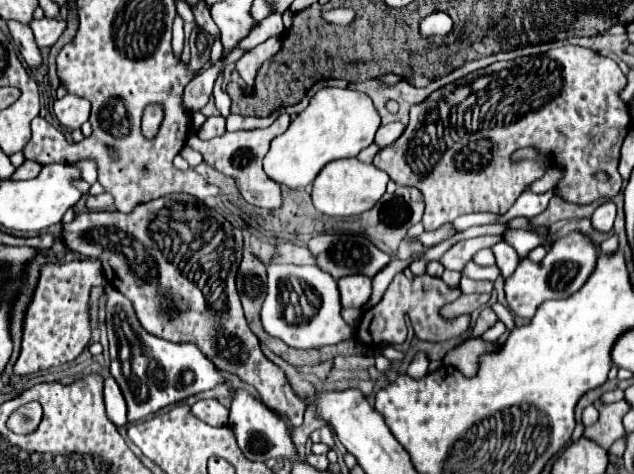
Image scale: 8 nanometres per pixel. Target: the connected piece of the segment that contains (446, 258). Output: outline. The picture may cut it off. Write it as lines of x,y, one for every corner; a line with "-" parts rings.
491,235
475,237
475,239
465,239
465,241
459,241
457,245
453,245
439,261
441,261
447,269
453,269
453,271
463,273
465,265
469,263
469,259
471,259
479,249
493,247
493,245
495,245
495,239
493,239

